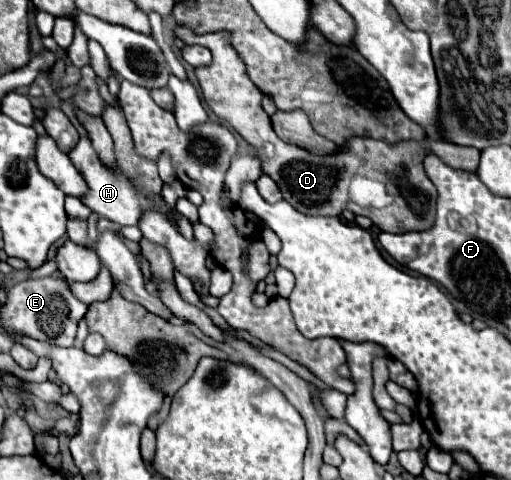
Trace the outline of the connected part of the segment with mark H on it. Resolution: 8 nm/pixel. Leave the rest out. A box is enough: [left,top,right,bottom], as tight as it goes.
[68,137,166,225]

